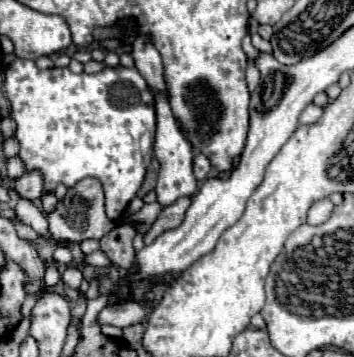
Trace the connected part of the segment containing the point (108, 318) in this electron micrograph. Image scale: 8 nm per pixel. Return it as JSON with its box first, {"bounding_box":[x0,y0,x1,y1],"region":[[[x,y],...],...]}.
{"bounding_box":[98,302,150,328],"region":[[[126,302],[126,304],[112,304],[106,306],[98,314],[98,324],[110,324],[118,328],[126,328],[136,322],[144,322],[146,314],[150,312],[150,306],[144,302]]]}

